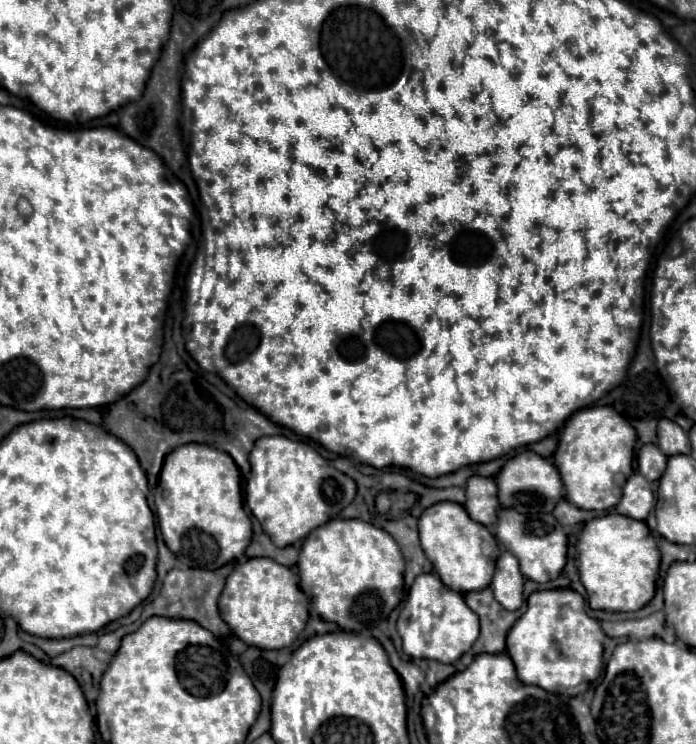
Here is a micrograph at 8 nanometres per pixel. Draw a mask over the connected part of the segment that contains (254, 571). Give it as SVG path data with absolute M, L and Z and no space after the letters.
M249 558L227 576L219 598L219 612L235 636L245 644L263 650L279 650L291 646L305 628L309 598L299 590L297 576L291 568L281 566L271 558Z

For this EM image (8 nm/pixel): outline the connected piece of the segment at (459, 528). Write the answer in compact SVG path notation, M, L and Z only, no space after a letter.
M437 502L429 506L419 518L419 538L425 556L431 560L445 586L461 594L489 586L495 560L499 556L499 546L483 524L469 518L461 504Z

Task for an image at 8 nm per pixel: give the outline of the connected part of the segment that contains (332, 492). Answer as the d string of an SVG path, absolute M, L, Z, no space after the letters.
M263 436L249 454L251 476L245 486L245 500L251 514L275 546L283 548L301 542L313 528L337 516L355 498L355 482L333 468L319 452L299 440L285 436Z

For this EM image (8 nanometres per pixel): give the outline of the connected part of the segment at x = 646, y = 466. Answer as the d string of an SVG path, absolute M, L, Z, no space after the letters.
M645 444L637 452L637 468L639 474L643 474L647 480L659 480L661 474L665 472L667 456L655 446L655 444Z

